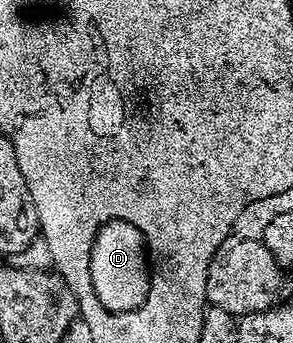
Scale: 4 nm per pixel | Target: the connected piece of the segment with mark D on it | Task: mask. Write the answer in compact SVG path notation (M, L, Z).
M123 220L102 225L90 255L93 289L100 304L110 312L131 312L142 307L150 293L150 268L145 237L138 228Z

